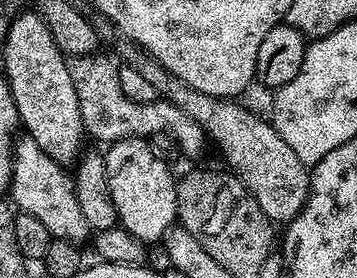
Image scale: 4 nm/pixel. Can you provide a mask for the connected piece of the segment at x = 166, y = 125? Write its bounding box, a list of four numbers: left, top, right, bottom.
[69,54,210,162]

